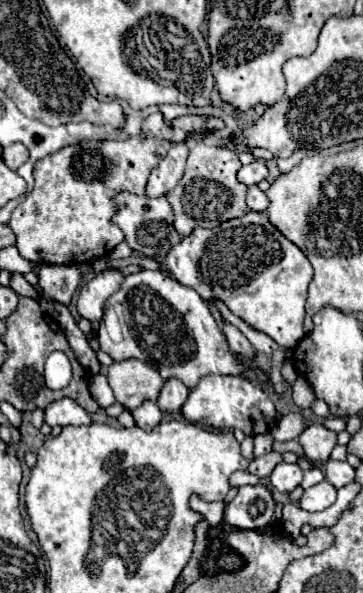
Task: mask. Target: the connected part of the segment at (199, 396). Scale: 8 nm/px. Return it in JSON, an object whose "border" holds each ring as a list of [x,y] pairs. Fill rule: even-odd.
{"border":[[[220,374],[204,376],[198,382],[198,386],[190,390],[180,412],[188,422],[204,424],[216,430],[240,428],[246,436],[268,432],[278,418],[272,400],[256,384],[248,382],[242,376],[220,376]]]}

